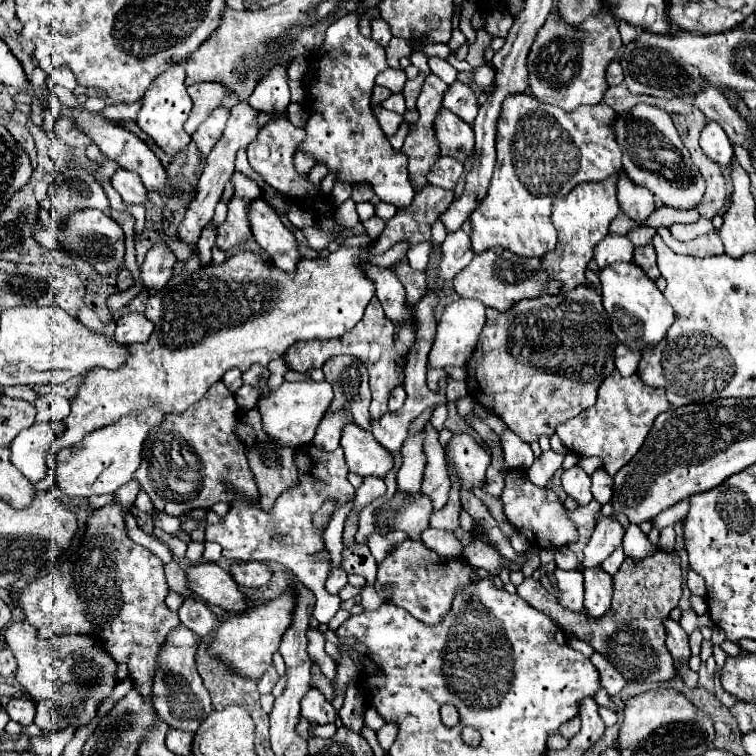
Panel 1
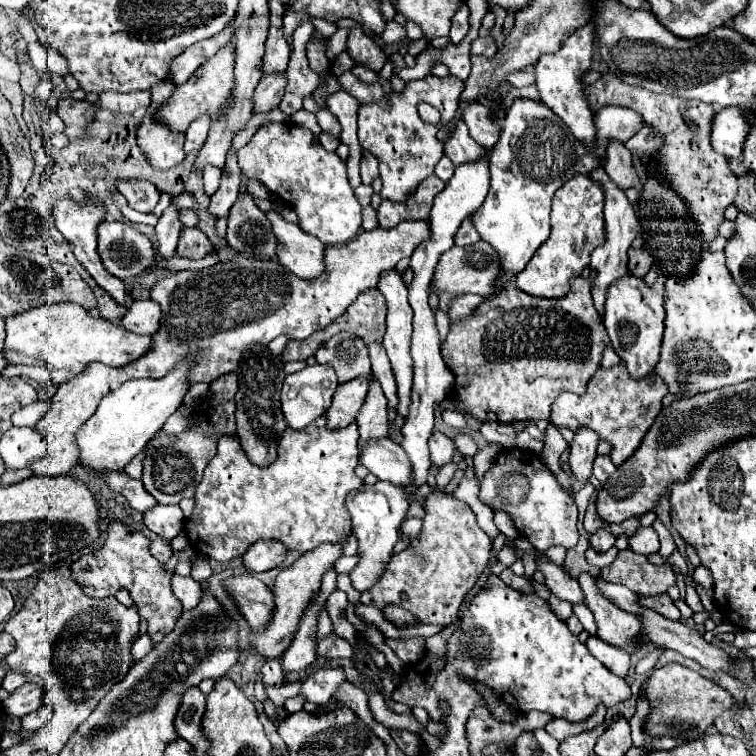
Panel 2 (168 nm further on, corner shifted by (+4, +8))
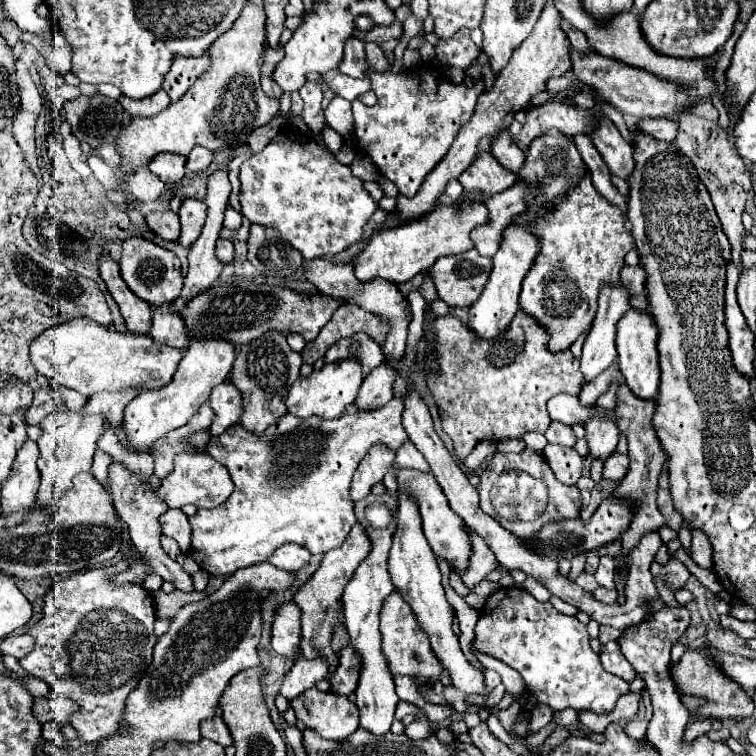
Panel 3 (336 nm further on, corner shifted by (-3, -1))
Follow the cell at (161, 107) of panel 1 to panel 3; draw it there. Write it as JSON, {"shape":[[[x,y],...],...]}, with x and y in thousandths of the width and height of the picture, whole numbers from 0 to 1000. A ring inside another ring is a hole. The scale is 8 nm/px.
{"shape":[[[225,201],[206,204],[206,206],[198,212],[198,217],[196,217],[196,222],[198,222],[217,243],[222,243],[222,246],[241,241],[241,235],[243,235],[243,230],[246,230],[243,220],[246,220],[246,209],[238,206],[238,204],[225,204]]]}

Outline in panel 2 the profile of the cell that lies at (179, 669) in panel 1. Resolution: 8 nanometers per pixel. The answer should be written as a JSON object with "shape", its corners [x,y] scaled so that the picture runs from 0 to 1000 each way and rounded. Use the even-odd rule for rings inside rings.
{"shape":[[[253,909],[242,922],[242,933],[234,943],[231,962],[237,972],[245,980],[250,980],[261,993],[274,993],[279,988],[279,980],[271,975],[266,964],[269,946],[271,946],[271,919],[263,914],[263,909]]]}

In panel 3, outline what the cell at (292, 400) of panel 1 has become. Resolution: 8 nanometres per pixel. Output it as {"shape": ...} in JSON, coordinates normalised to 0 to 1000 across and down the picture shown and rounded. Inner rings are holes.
{"shape":[[[452,476],[442,481],[429,481],[426,489],[415,489],[407,500],[394,500],[384,521],[378,526],[381,545],[389,548],[392,553],[410,553],[410,550],[423,550],[423,553],[447,553],[452,550],[455,540],[468,532],[474,521],[474,511],[479,508],[479,489],[471,476]]]}

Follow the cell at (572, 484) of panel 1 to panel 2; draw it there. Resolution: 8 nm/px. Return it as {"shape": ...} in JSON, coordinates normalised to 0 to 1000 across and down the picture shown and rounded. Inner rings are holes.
{"shape":[[[766,565],[755,583],[753,591],[755,628],[761,628],[771,639],[776,639],[782,631],[784,607],[790,604],[790,586],[792,586],[792,575],[776,565]]]}

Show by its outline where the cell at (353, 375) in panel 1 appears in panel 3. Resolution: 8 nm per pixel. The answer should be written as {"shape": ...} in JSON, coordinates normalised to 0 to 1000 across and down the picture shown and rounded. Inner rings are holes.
{"shape":[[[468,442],[463,447],[452,447],[447,450],[442,458],[437,458],[437,463],[429,471],[429,479],[447,479],[455,474],[474,474],[476,484],[479,484],[479,495],[489,495],[489,489],[495,489],[497,484],[503,484],[508,479],[508,468],[505,460],[487,447],[484,442]]]}

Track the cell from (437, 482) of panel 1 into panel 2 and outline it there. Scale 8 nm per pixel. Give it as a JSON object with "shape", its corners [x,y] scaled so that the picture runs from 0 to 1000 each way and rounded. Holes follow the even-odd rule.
{"shape":[[[573,649],[562,660],[562,684],[557,708],[544,716],[544,724],[522,731],[517,747],[501,774],[478,787],[480,800],[507,806],[525,800],[544,808],[554,824],[565,827],[594,827],[615,784],[628,774],[634,761],[642,755],[649,731],[649,713],[631,694],[623,671],[589,649]]]}

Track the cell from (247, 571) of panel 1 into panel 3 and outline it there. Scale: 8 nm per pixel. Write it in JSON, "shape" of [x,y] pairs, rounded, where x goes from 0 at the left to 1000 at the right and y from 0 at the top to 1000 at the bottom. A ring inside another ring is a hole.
{"shape":[[[378,720],[378,722],[370,722],[368,728],[362,728],[362,733],[354,738],[354,743],[370,754],[392,757],[407,746],[410,735],[413,733],[405,725],[399,725],[394,720]]]}

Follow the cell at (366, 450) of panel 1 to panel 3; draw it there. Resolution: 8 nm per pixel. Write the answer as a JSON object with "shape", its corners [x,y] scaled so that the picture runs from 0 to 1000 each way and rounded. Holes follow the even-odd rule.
{"shape":[[[529,619],[529,622],[524,622],[524,632],[526,632],[526,648],[524,651],[526,653],[542,653],[548,659],[548,664],[553,664],[553,677],[558,685],[558,701],[561,701],[561,709],[563,709],[571,730],[577,735],[590,738],[598,751],[616,754],[619,735],[622,735],[622,712],[611,698],[611,693],[614,693],[611,685],[598,677],[598,672],[593,669],[593,661],[585,653],[585,646],[574,635],[574,630],[553,624],[553,622]]]}

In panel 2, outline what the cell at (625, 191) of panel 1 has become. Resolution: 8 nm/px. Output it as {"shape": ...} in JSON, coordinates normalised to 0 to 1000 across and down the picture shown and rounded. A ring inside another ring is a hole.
{"shape":[[[806,187],[798,224],[821,250],[829,250],[837,245],[837,237],[840,237],[837,208],[835,208],[835,200],[821,187]]]}

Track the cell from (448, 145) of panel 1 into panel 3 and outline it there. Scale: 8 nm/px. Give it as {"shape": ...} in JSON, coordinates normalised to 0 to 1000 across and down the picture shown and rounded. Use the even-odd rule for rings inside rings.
{"shape":[[[632,204],[627,217],[622,217],[614,230],[608,230],[606,241],[614,246],[614,251],[638,251],[643,259],[651,259],[680,246],[685,233],[661,220],[651,204]]]}

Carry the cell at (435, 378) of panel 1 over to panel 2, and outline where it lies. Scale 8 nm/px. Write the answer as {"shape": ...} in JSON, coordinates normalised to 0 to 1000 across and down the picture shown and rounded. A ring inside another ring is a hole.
{"shape":[[[642,319],[626,321],[620,327],[604,327],[599,324],[594,332],[589,332],[581,340],[575,366],[573,366],[573,380],[575,385],[567,392],[567,403],[577,415],[578,398],[583,388],[599,388],[599,390],[618,390],[618,388],[631,388],[636,393],[649,393],[649,377],[655,377],[655,361],[660,361],[660,340],[655,337],[655,329],[644,324]]]}

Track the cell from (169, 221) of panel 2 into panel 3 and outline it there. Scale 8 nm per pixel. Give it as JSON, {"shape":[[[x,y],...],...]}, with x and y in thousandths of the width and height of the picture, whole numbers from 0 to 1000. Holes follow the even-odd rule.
{"shape":[[[246,262],[238,272],[238,312],[235,312],[235,323],[249,328],[265,310],[270,288],[272,288],[272,270],[267,265],[257,265],[257,262]]]}

